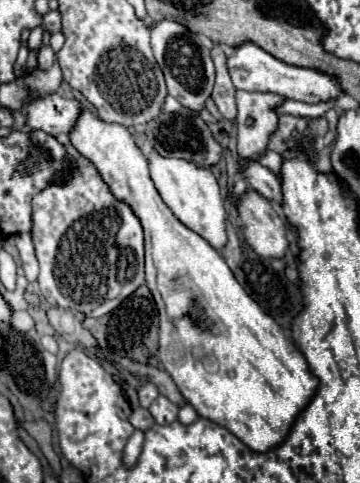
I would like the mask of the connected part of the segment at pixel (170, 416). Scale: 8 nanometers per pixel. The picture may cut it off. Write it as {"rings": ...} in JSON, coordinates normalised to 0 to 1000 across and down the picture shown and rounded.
{"rings":[[[444,818],[444,822],[411,843],[411,851],[422,855],[422,863],[428,863],[428,872],[433,872],[439,880],[472,880],[478,872],[494,867],[494,839],[478,834],[478,830],[472,830],[467,822],[456,822],[456,818]]]}

